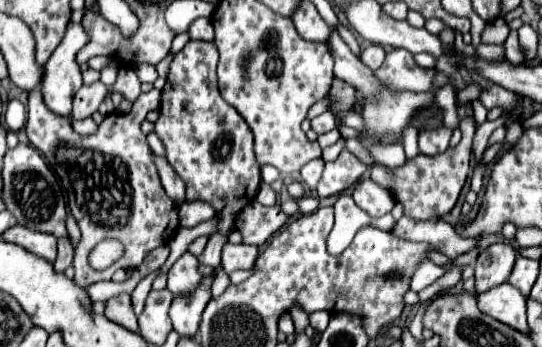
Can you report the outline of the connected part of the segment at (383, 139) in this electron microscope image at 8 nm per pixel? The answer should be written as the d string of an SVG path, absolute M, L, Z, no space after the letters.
M337 31L333 33L333 37L329 39L329 51L335 59L335 69L333 75L345 83L349 83L351 87L355 87L355 91L361 93L361 117L365 121L365 129L359 131L361 137L361 145L365 149L371 149L375 145L393 145L393 143L403 143L403 129L409 127L413 123L413 119L423 111L429 109L431 105L435 105L435 93L445 87L449 83L449 75L435 69L435 79L433 79L433 87L425 93L409 93L409 91L393 91L387 85L383 85L375 73L361 63L361 59L357 55L351 53L351 49L345 45L345 41L337 35Z

